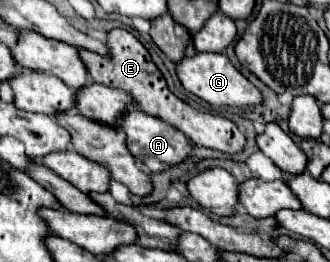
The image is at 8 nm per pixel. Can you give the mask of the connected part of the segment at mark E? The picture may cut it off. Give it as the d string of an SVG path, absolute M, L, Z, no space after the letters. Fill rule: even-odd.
M113 29L107 35L107 47L111 49L111 57L99 57L97 53L85 53L83 49L79 49L81 55L83 55L83 63L87 65L89 75L95 83L115 87L115 89L123 89L123 91L131 93L141 111L155 115L155 117L167 121L169 125L177 127L195 145L203 145L203 147L209 147L209 149L215 149L215 151L223 151L227 155L235 155L235 153L243 151L245 135L237 129L237 125L227 117L201 113L201 111L193 109L191 105L187 105L185 101L181 101L179 97L175 97L167 89L167 83L165 83L161 71L157 69L157 65L151 61L147 49L129 31Z

